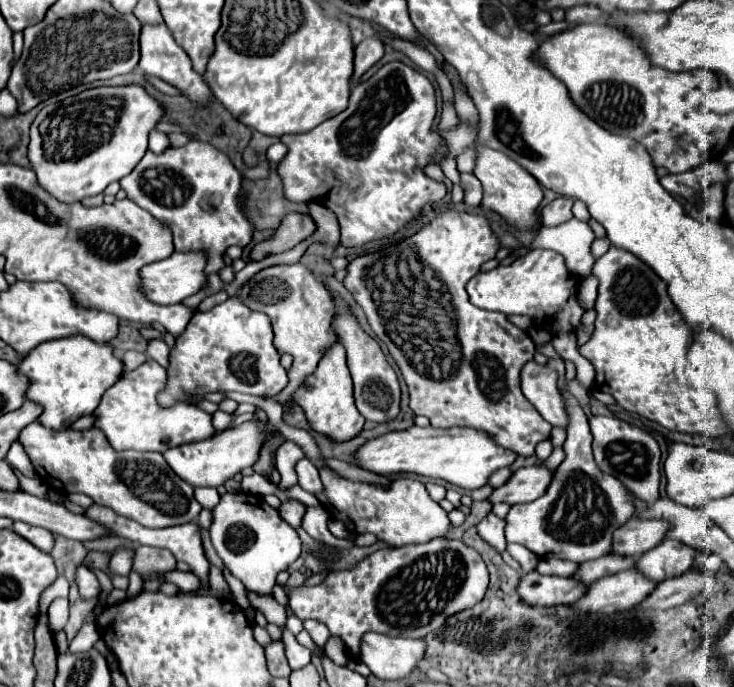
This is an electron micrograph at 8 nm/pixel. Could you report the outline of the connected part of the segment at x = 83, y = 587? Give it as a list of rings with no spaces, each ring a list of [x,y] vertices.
[[[79,565],[77,567],[77,587],[79,587],[79,593],[81,597],[97,597],[101,593],[101,587],[99,587],[99,581],[97,577],[85,567],[85,565]]]

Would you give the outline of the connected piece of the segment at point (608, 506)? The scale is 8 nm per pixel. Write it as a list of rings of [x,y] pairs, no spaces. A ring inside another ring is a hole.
[[[563,393],[569,401],[569,427],[563,445],[565,459],[555,469],[549,489],[531,503],[513,505],[507,515],[505,537],[509,543],[527,547],[537,557],[557,557],[573,563],[599,559],[611,551],[613,531],[635,515],[631,493],[611,475],[597,469],[589,449],[589,425],[579,403]]]

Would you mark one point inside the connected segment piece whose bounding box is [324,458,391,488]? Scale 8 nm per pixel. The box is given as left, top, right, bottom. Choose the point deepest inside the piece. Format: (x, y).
(349, 471)

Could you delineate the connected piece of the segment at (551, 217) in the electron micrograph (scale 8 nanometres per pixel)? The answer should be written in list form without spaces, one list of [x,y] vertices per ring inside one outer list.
[[[557,197],[551,203],[547,203],[541,211],[543,217],[543,225],[553,227],[553,225],[561,225],[565,221],[573,218],[572,214],[573,199],[567,197]]]

